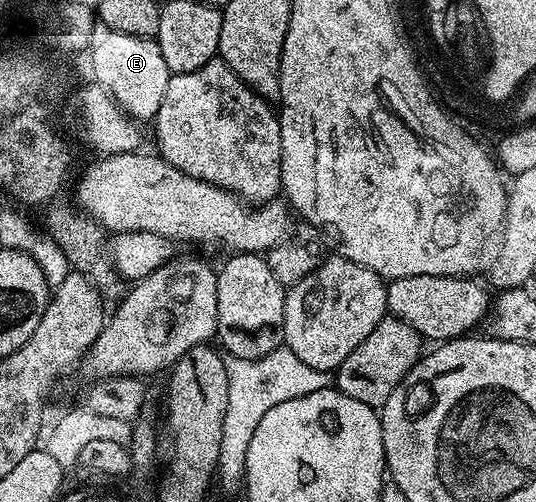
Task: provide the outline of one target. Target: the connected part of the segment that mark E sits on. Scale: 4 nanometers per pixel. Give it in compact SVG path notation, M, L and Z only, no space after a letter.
M108 31L102 35L90 48L95 82L105 87L113 101L133 119L155 120L158 105L162 105L162 93L166 93L170 78L166 61L162 61L162 49L158 49L155 38L130 37L117 31Z

